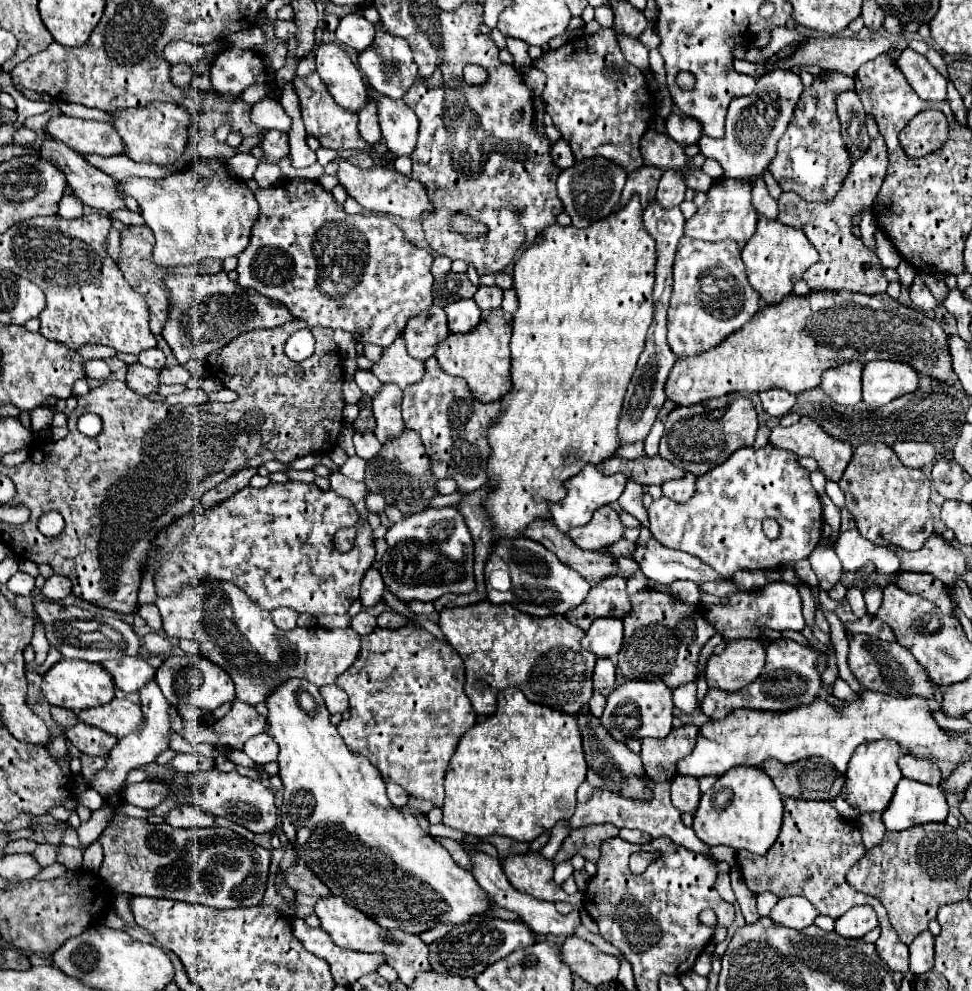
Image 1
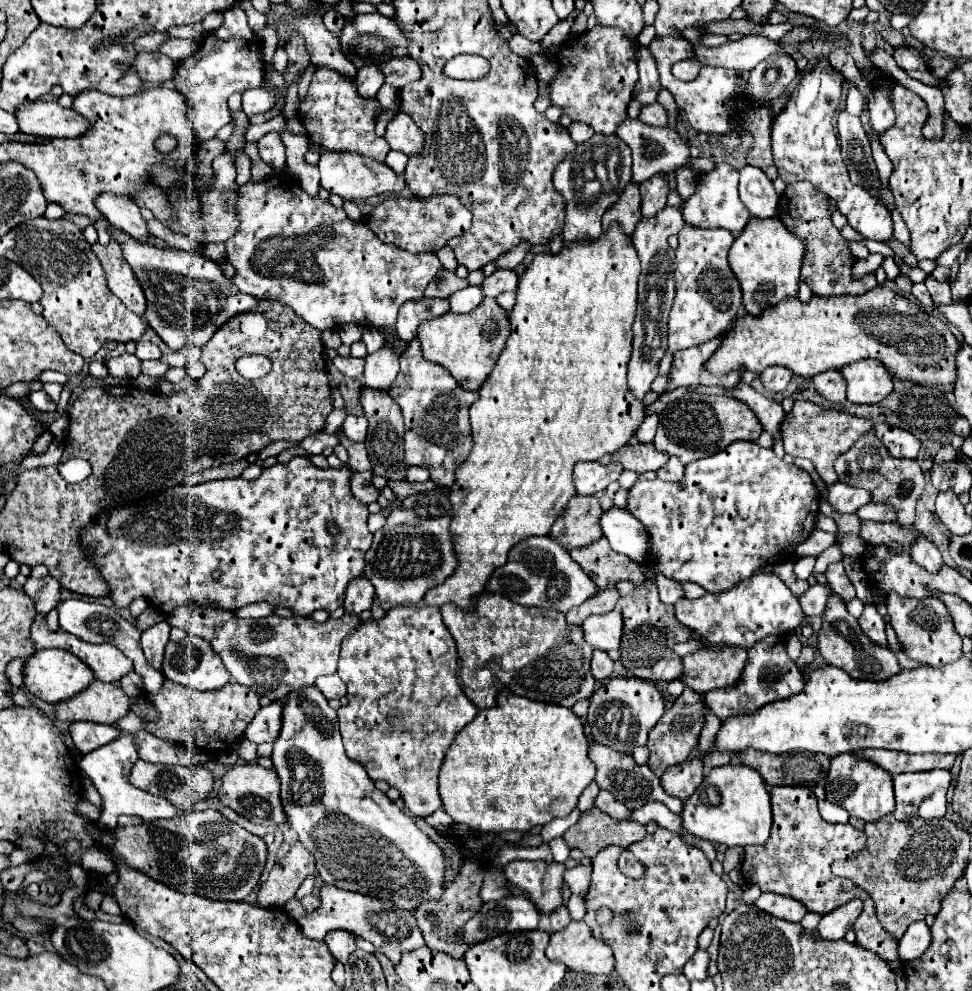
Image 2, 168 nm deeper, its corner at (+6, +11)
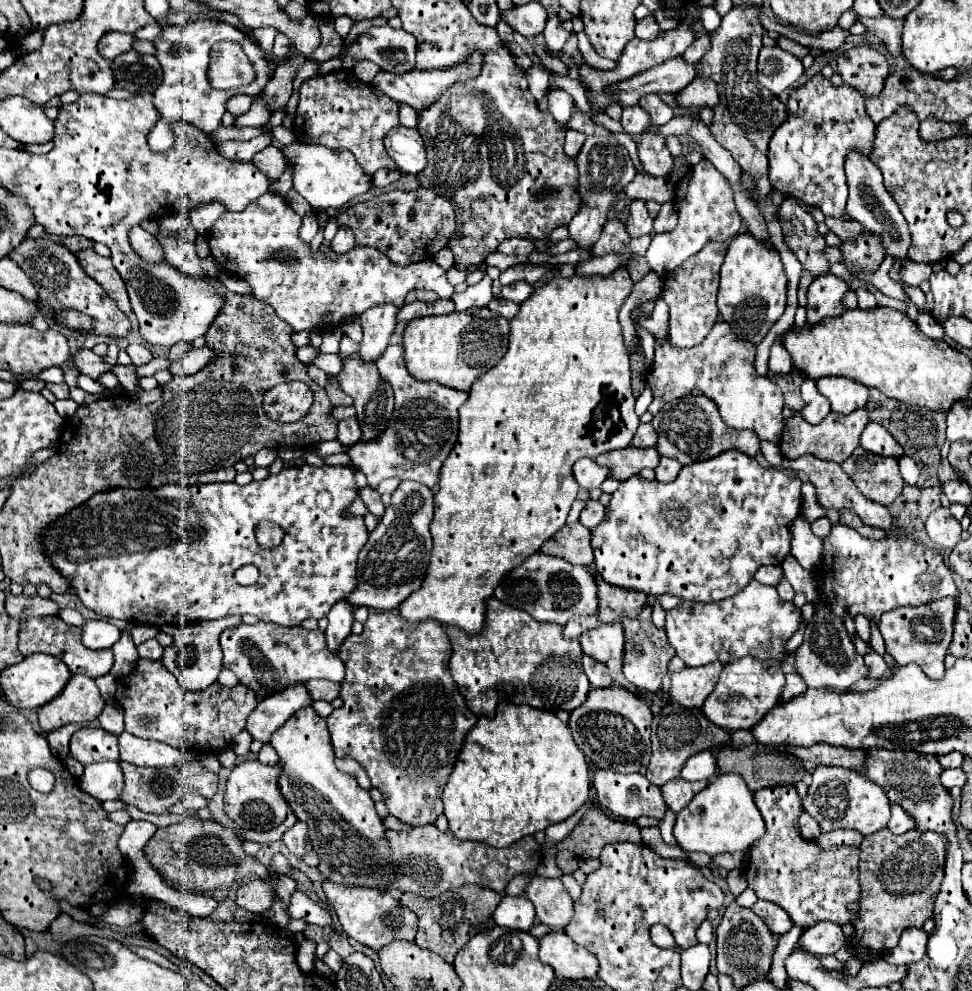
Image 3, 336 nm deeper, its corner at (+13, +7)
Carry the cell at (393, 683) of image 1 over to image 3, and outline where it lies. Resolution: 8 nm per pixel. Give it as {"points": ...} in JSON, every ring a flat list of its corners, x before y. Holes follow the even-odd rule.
{"points":[[392,612,370,614,364,632,358,636,350,634,338,652,338,658,346,666,346,678,340,688,344,706,326,718,336,756,350,756,360,762,366,768,372,786,380,788,386,796,390,814,412,826,432,824,442,812,440,790,448,780,466,732,478,720,466,708,464,698,450,676,450,652,452,644,436,620,426,618,418,624,408,624,400,614],[462,710,468,710,468,718]]}

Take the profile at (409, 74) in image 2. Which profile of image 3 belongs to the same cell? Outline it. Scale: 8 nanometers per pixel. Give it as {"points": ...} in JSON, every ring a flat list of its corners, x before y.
{"points":[[474,52,468,66,456,66,456,68,450,68,450,70,412,70,412,72,406,72,406,74,392,74,392,72,380,70,376,74,376,78,372,80,372,84,380,92,384,92,388,98,404,102,404,104,408,104,408,106,412,106,414,110,420,112,426,106,430,106,432,102,436,102,442,96,444,88,448,88,450,84,454,84,454,82,468,82,468,80,476,78,480,74,480,66,482,66,482,58,480,58,478,52]]}

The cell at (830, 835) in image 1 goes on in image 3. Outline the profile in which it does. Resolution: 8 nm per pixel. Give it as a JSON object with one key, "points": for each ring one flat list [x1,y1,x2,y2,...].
{"points":[[792,784,754,792,754,802,766,822,766,834,752,844,744,868,748,886,756,896,782,906,792,922,802,928,810,928,822,920,840,926,852,924,858,918,858,912,852,912,848,906,860,902,858,846,832,846,824,850,816,842,804,840,798,830,798,818,804,808]]}

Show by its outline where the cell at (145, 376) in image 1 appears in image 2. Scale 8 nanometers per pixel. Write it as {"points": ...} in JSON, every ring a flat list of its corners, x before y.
{"points":[[121,354,117,358,109,358,105,362,107,370,115,378,137,378,139,372,139,358,133,354]]}

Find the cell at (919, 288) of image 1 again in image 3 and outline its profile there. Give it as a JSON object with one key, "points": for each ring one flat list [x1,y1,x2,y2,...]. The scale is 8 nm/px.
{"points":[[920,312,918,314,918,318,916,318,916,324,918,324,918,328,926,334,926,336,930,336,930,338,944,338,944,330,942,330,942,326,938,326,938,322,930,316,930,314,926,314,926,312]]}

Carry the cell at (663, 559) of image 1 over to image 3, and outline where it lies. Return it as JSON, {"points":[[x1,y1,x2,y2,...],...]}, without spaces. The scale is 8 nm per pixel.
{"points":[[590,500,588,506,580,514,580,522,588,530,592,530,592,528,596,528,596,524,600,524,600,520,604,520,604,514,606,514,606,508,598,500]]}

